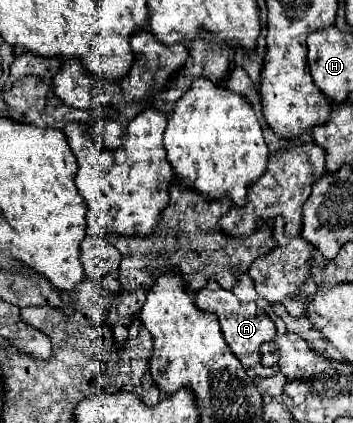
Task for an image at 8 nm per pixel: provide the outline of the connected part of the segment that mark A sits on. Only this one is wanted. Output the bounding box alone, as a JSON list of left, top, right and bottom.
[195,281,275,369]

